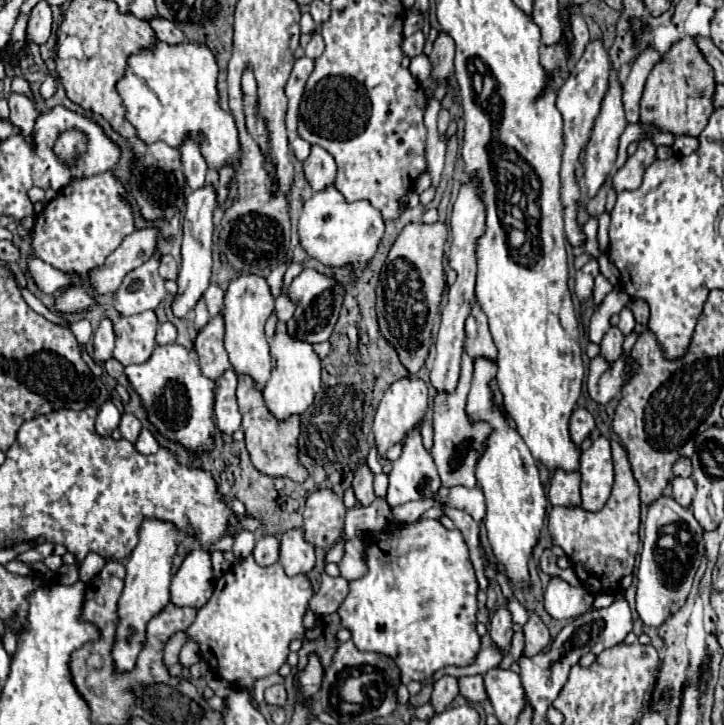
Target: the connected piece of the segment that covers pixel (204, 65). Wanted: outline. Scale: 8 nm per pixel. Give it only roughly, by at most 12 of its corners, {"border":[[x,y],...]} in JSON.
{"border":[[184,41],[128,57],[116,89],[144,143],[240,163],[218,63]]}

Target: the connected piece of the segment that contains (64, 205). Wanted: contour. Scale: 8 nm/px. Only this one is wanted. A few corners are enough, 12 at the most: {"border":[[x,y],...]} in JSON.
{"border":[[112,171],[72,179],[32,253],[84,281],[132,231]]}

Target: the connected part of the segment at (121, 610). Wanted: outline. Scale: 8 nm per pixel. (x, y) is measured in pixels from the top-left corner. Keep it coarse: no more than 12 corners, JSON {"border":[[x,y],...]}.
{"border":[[144,519],[128,557],[112,657],[128,671],[170,601],[178,529]]}

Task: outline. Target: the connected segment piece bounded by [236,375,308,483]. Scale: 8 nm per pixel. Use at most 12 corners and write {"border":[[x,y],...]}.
{"border":[[248,375],[238,405],[252,465],[302,483],[298,415],[278,421]]}

